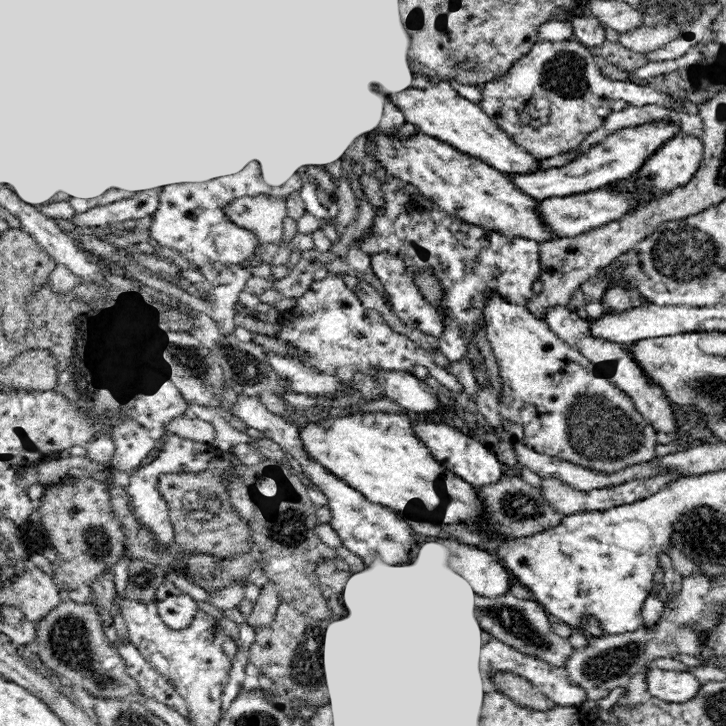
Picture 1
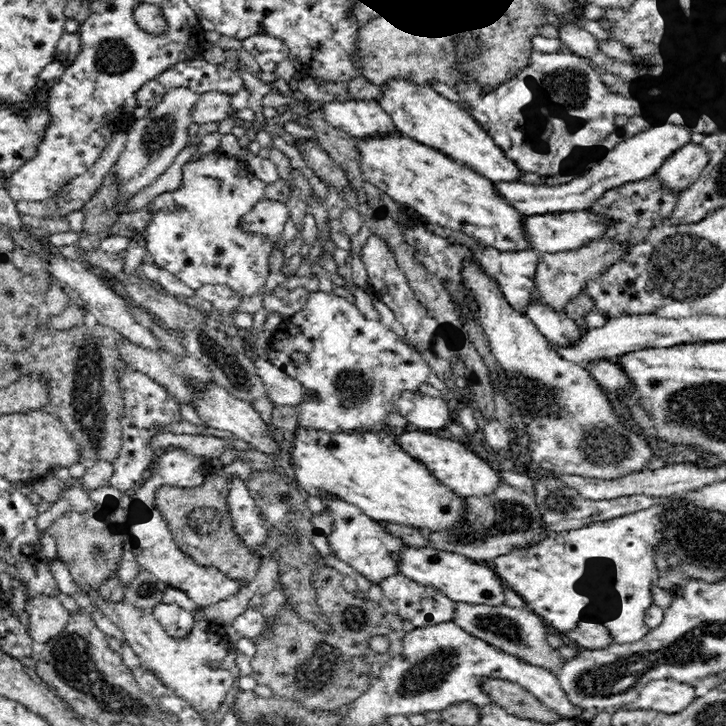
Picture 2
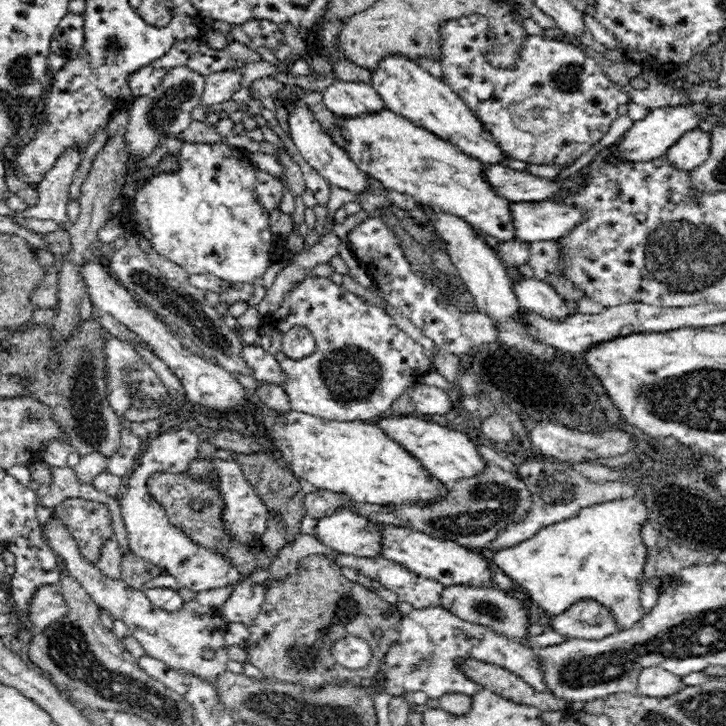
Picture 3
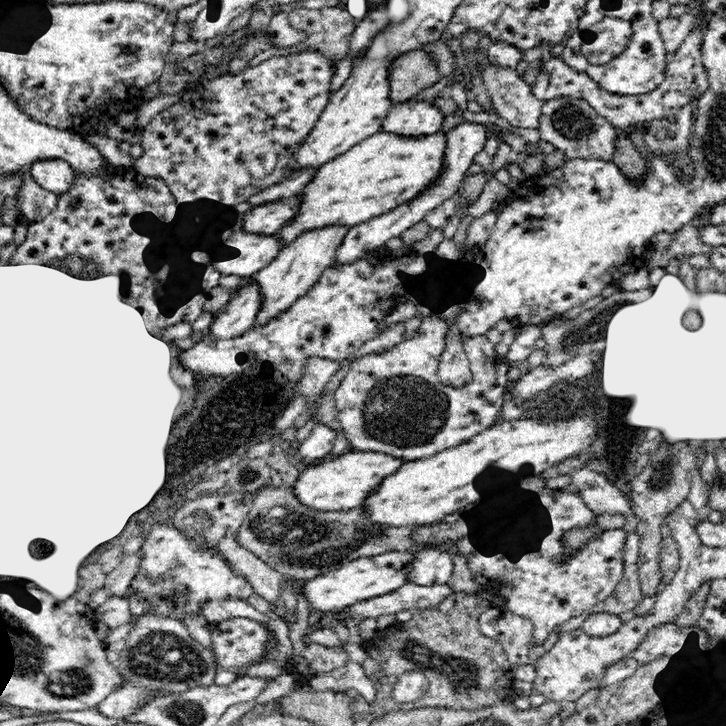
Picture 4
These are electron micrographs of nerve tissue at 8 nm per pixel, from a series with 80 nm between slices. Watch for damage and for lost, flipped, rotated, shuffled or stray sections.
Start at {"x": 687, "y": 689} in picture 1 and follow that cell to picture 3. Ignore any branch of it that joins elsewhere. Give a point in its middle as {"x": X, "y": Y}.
{"x": 656, "y": 682}

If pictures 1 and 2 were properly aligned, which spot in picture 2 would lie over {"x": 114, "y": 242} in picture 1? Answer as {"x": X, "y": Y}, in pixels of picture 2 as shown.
{"x": 115, "y": 258}

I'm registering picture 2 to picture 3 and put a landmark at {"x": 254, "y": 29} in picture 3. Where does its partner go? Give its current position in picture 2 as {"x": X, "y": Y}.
{"x": 254, "y": 44}

